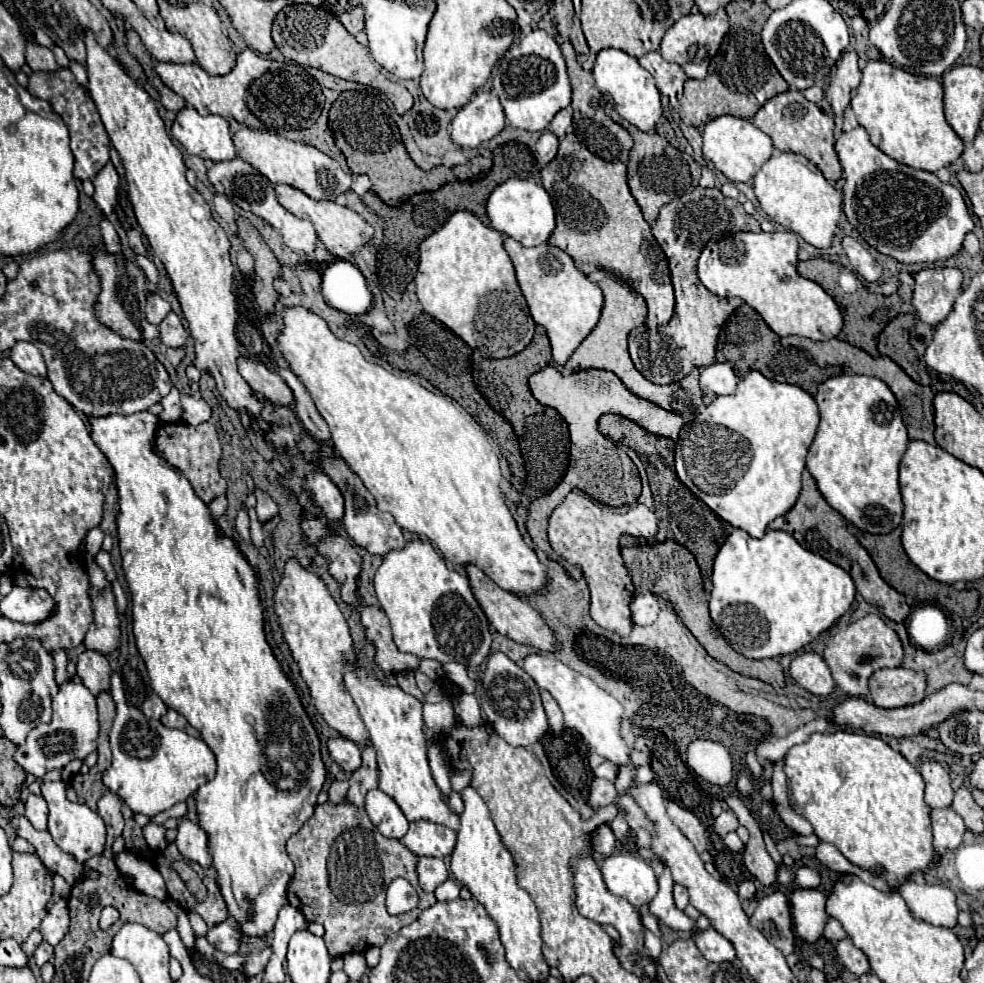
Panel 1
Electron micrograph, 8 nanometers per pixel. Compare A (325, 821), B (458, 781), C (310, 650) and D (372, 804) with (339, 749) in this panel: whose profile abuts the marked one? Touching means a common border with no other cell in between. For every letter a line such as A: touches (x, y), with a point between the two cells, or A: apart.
A: apart
B: apart
C: touches (350, 740)
D: apart

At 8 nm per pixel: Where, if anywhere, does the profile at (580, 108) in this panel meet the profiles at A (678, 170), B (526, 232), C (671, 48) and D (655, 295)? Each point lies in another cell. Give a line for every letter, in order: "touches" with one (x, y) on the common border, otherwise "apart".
A: touches (622, 126)
B: apart
C: apart
D: touches (593, 152)

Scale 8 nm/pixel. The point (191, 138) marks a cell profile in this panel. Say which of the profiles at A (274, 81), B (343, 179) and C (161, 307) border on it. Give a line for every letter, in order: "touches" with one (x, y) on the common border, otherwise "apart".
A: touches (207, 114)
B: touches (233, 145)
C: apart

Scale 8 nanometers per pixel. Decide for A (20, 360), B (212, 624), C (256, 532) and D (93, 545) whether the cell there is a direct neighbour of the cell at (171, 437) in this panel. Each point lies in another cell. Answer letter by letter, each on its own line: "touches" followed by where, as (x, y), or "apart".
A: apart
B: touches (176, 468)
C: apart
D: apart

